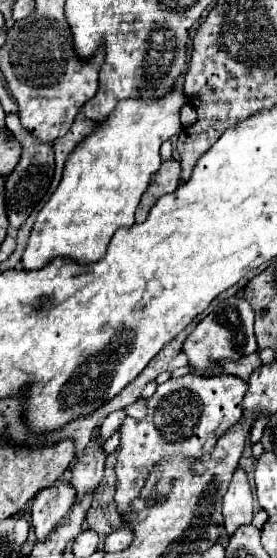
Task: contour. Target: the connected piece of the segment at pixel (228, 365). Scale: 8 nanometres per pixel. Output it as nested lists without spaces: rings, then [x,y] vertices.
[[[257,352],[247,354],[239,360],[219,360],[219,366],[225,370],[225,374],[233,374],[233,376],[239,376],[243,380],[249,380],[251,372],[255,368],[259,368],[259,364],[261,364],[261,358],[259,358]]]

